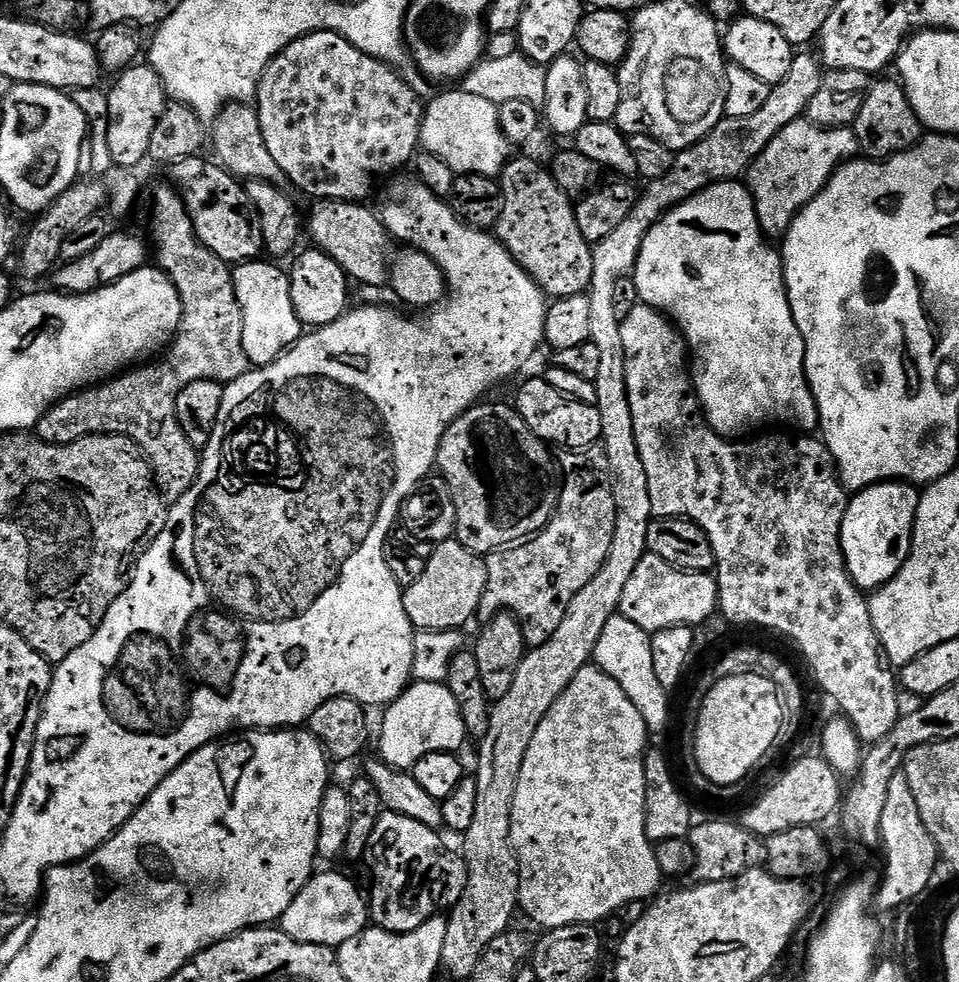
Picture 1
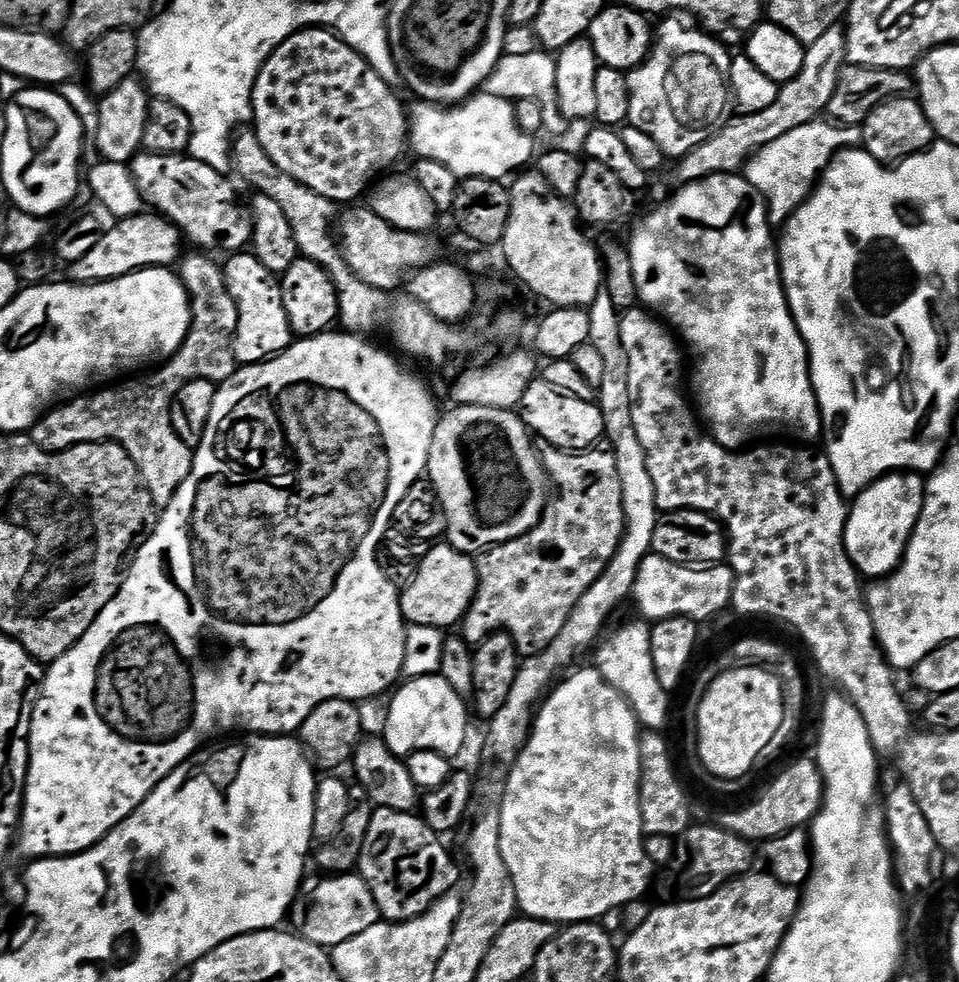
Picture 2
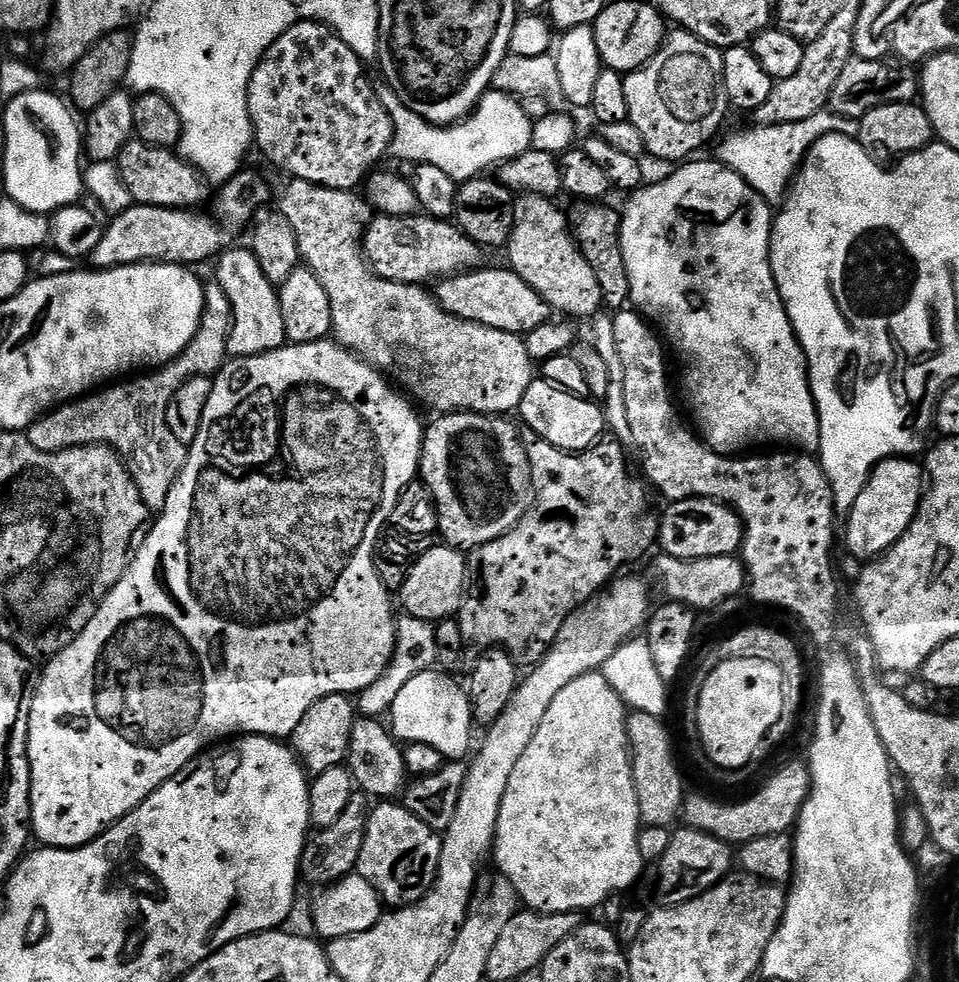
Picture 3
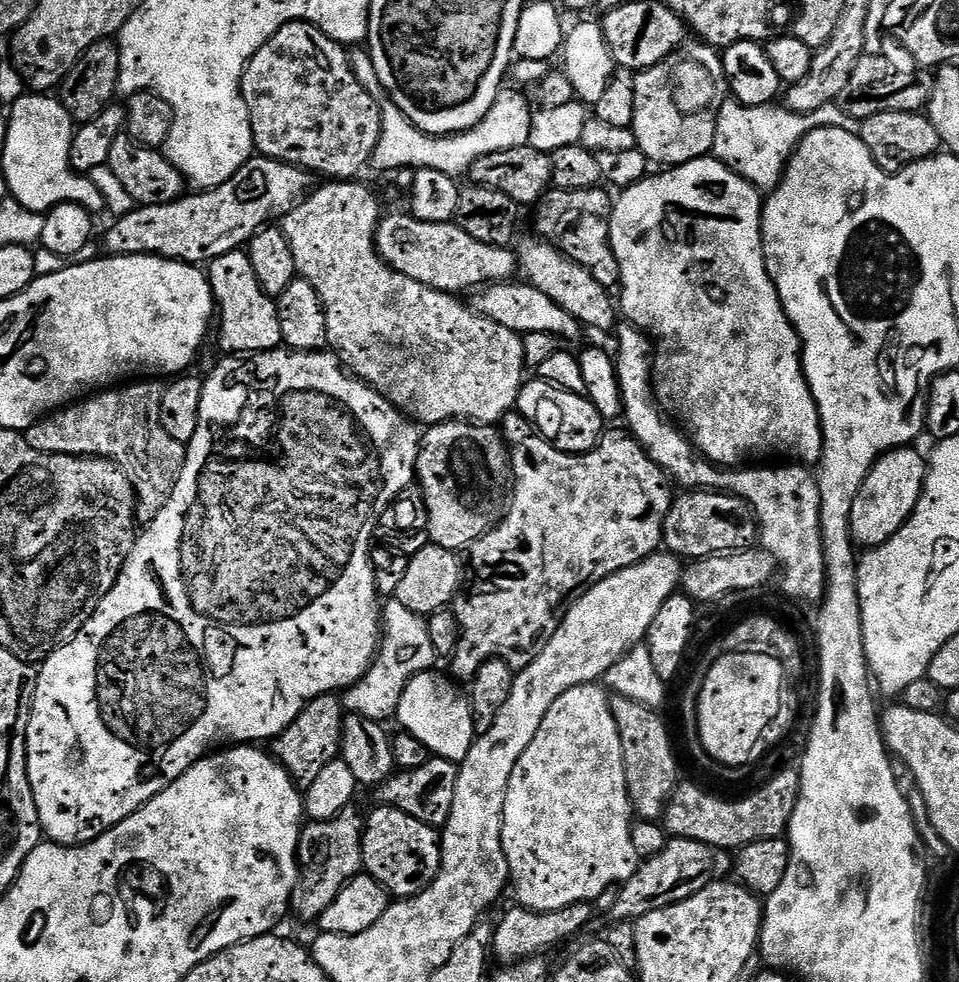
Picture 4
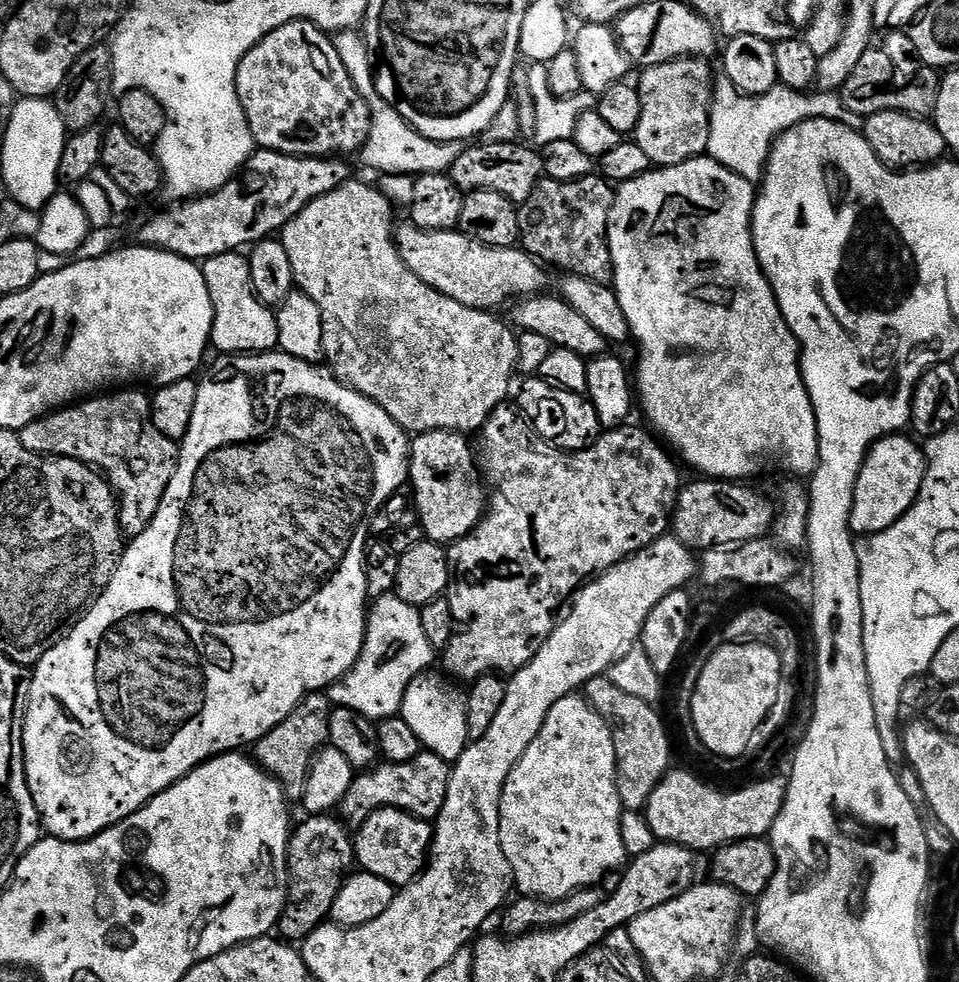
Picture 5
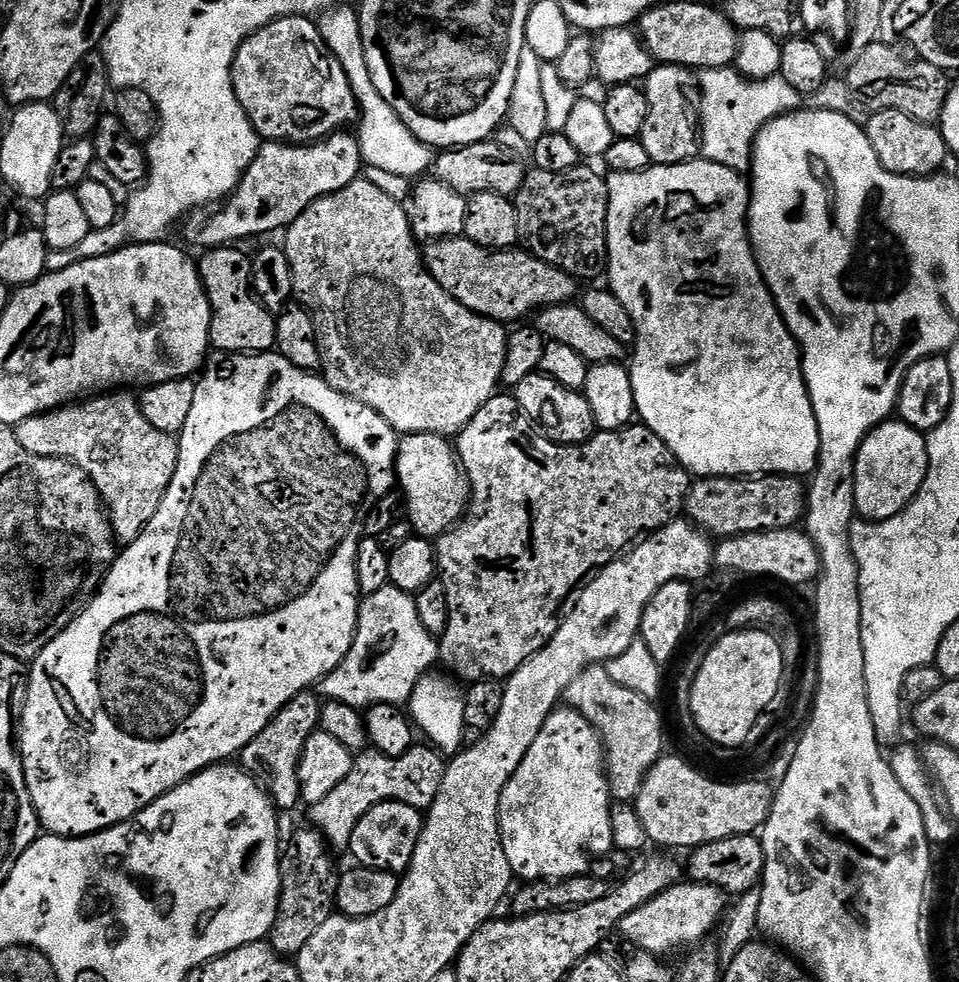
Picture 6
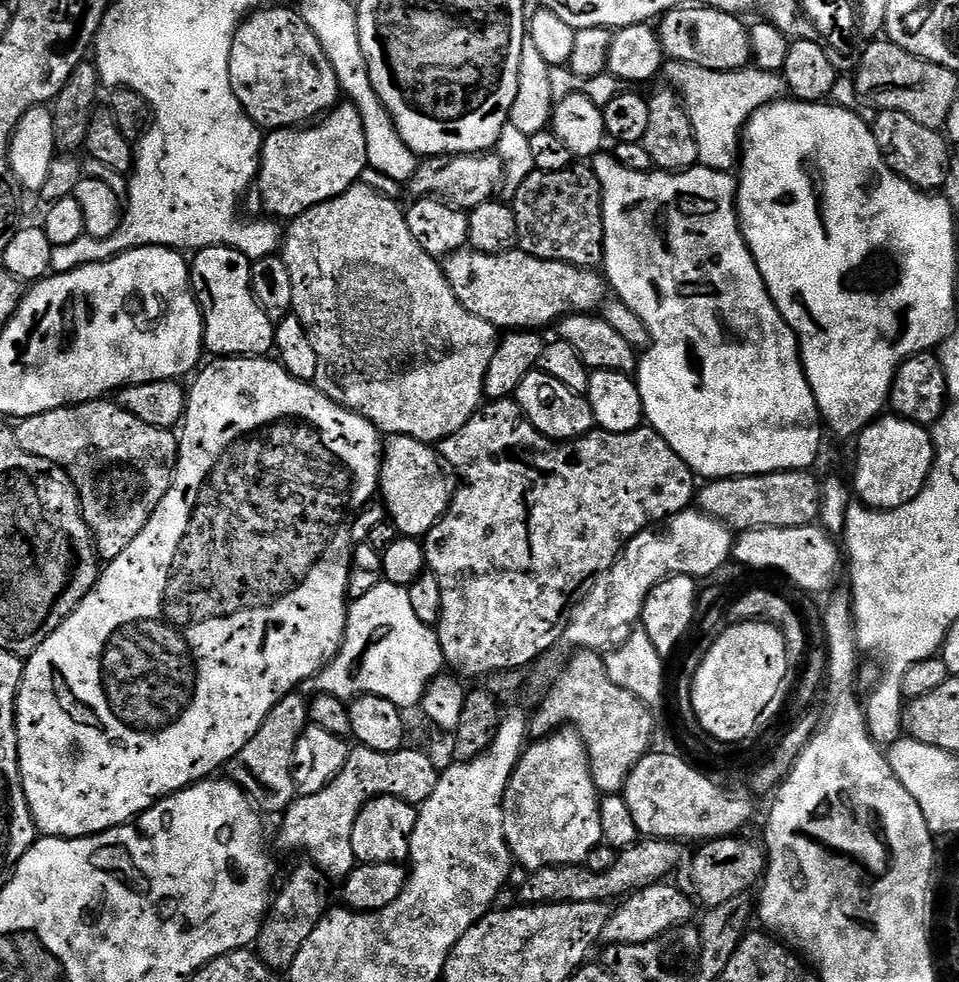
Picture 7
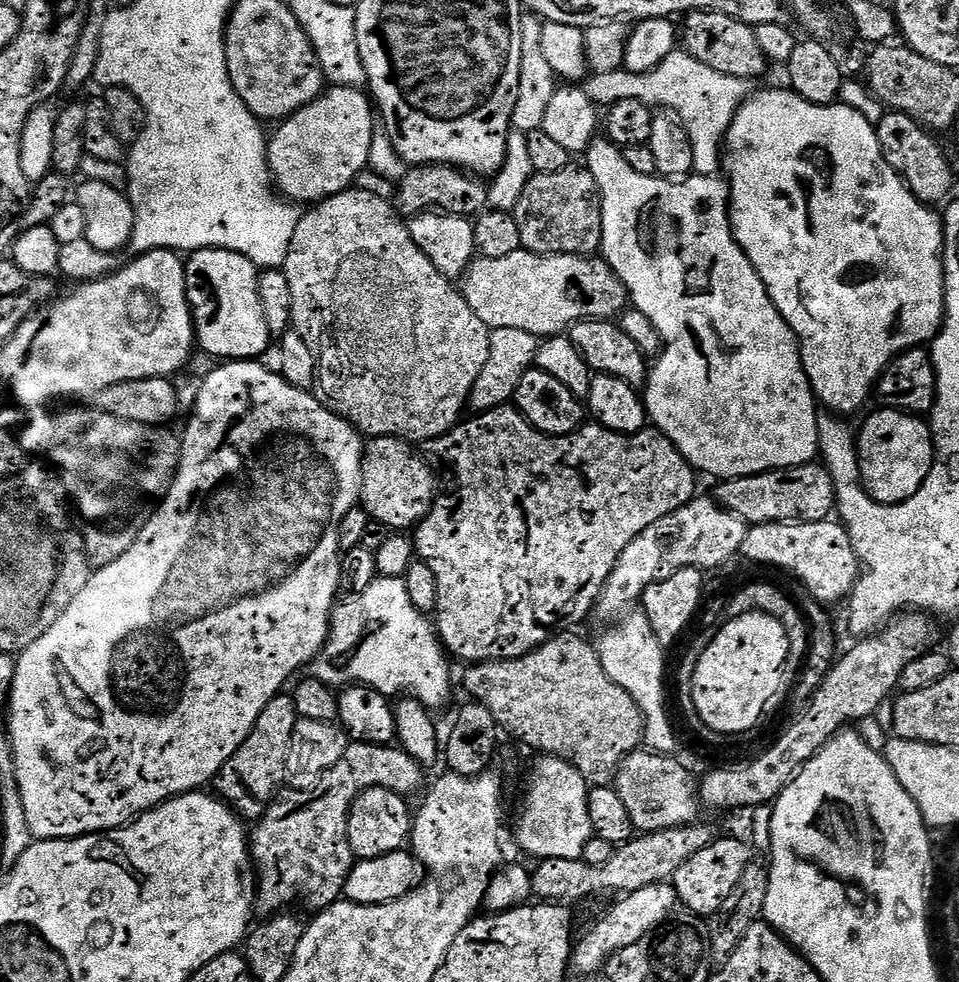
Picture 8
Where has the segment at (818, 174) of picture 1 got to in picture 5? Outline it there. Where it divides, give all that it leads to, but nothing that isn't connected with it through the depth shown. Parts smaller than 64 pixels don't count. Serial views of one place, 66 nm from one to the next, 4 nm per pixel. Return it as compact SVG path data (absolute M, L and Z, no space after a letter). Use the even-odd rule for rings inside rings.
M727 78L715 81L711 110L707 155L734 174L753 182L763 181L772 145L786 130L807 120L837 120L839 124L863 133L865 122L865 117L854 114L854 110L850 110L834 92L812 90L804 93L777 86L761 96L747 96Z

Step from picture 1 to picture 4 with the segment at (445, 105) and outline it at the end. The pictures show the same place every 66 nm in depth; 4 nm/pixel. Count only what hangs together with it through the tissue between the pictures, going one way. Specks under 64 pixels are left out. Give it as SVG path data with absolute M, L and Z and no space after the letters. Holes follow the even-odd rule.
M356 50L351 53L352 69L362 82L362 86L380 103L380 117L382 118L382 134L378 138L378 146L372 155L371 167L380 172L391 174L397 168L429 168L442 170L447 176L463 177L478 158L486 158L486 154L494 154L498 150L514 150L525 147L530 138L533 105L528 105L528 100L520 92L502 90L486 118L478 122L470 130L454 132L451 136L429 136L398 110L398 106L388 97L388 92L378 78L378 70L374 70L374 62L367 51ZM356 52L356 53L355 53Z

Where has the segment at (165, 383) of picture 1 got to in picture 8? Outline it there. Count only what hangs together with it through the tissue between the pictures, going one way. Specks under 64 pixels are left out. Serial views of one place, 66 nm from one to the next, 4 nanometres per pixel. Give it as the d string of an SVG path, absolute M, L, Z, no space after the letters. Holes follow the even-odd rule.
M92 406L56 412L53 416L36 416L31 420L32 417L19 429L20 445L29 454L47 458L58 469L78 521L80 536L84 539L89 564L98 569L110 566L110 562L118 562L118 558L138 542L146 522L150 522L160 503L168 497L176 469L180 467L181 437L168 432L172 430L167 427L151 428L138 422L126 422L114 418L114 414L98 412Z

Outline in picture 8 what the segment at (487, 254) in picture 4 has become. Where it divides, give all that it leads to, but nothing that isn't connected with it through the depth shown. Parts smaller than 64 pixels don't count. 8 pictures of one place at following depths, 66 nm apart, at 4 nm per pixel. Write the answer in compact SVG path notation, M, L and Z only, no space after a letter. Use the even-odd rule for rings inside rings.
M523 250L510 254L507 258L480 256L473 259L462 277L462 291L470 310L474 310L478 318L482 318L489 330L526 330L526 334L534 334L538 338L567 333L579 320L612 320L619 317L630 304L626 286L618 278L618 274L614 274L607 260L570 254L547 256Z

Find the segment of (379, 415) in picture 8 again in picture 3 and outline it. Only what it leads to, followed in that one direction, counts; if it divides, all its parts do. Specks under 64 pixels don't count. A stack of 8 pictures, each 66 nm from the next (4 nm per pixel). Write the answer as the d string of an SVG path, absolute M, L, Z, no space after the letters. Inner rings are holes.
M289 179L287 183L281 186L280 192L278 188L278 200L280 196L278 211L290 222L290 226L294 226L294 238L298 238L298 250L300 251L300 259L303 267L309 268L316 275L318 282L322 282L322 286L326 289L326 295L330 298L332 336L334 337L335 343L342 345L346 350L355 352L361 360L368 361L373 368L377 368L379 372L383 372L389 381L399 385L417 405L425 404L426 407L433 408L433 413L480 412L483 416L504 416L505 414L515 413L519 409L522 398L534 379L534 373L532 373L534 361L530 358L530 354L526 350L526 346L521 337L510 334L509 332L503 332L502 330L494 330L490 326L482 326L479 322L470 322L469 320L458 318L454 314L442 310L442 306L436 301L435 295L427 287L419 284L390 282L386 278L377 276L375 272L371 271L362 251L362 233L370 219L368 201L364 199L363 195L357 194L355 191L343 192L342 190L330 190L317 184L311 184L305 180Z

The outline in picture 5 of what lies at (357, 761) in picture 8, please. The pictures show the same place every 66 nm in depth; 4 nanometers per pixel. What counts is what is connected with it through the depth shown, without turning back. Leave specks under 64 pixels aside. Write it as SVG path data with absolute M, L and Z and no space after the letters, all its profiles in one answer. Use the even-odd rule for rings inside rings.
M421 750L410 762L389 764L380 762L371 770L364 770L353 779L346 798L338 812L349 825L359 826L379 808L400 808L420 820L435 821L446 802L446 790L450 786L452 764L438 758L438 754Z

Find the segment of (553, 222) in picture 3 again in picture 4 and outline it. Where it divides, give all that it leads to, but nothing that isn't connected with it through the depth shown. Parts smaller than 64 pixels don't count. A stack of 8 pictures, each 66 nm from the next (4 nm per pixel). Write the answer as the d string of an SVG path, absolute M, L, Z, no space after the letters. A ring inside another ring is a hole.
M531 235L524 241L521 239L518 247L518 264L522 272L528 275L525 276L527 283L542 290L542 294L548 295L550 302L562 306L566 314L574 314L576 321L585 329L597 328L600 332L611 333L618 324L618 304L613 293L603 288L588 269L574 262L565 252L559 252L551 242L539 235Z

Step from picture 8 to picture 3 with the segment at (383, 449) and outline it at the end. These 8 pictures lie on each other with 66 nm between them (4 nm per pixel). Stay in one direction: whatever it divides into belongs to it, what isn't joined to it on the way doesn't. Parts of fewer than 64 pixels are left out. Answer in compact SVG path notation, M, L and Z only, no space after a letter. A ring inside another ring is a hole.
M446 412L435 417L433 424L429 423L424 430L424 445L420 451L420 471L419 479L423 480L425 486L430 490L432 500L436 503L436 513L440 523L438 532L442 537L443 543L450 548L461 550L475 550L484 544L494 542L502 538L514 527L519 520L528 512L534 503L534 493L532 491L532 463L528 461L528 451L524 448L524 437L521 429L511 424L511 419L504 416L483 416L480 412Z

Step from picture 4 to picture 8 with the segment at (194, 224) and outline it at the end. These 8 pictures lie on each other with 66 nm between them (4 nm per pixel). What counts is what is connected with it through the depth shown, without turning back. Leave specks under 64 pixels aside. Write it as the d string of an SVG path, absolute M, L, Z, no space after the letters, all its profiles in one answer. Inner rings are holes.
M332 86L277 128L280 129L273 136L271 133L268 140L268 171L272 173L275 187L289 201L300 206L312 206L353 187L361 172L368 168L370 142L378 131L378 116L374 111L374 101L367 91L359 87Z

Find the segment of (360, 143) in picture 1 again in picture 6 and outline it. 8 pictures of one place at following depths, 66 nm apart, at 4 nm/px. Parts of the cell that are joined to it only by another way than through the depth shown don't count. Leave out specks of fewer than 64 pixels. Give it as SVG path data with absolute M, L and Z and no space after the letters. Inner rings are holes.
M284 16L247 36L232 63L232 85L256 135L264 142L314 144L333 132L351 129L351 124L353 127L360 119L360 104L346 70L342 70L342 62L332 56L317 21L306 16Z

